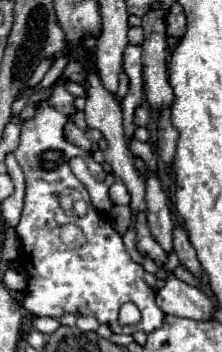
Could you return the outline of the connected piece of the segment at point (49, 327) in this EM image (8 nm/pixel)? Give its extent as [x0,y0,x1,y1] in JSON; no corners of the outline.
[33,317,59,335]

